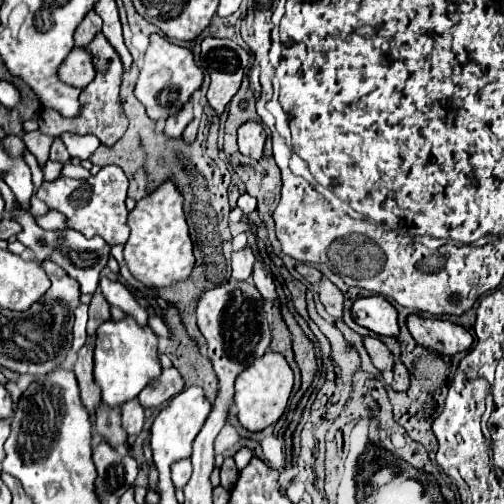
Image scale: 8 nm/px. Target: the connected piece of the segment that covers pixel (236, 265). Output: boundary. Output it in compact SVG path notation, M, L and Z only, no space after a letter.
M247 245L243 251L231 253L231 275L235 279L249 279L253 271L253 253L251 247Z

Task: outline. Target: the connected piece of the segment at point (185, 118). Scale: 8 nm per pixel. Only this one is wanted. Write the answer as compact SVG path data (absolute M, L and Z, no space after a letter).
M193 99L189 103L185 103L183 111L177 111L175 115L171 115L167 119L167 125L165 125L165 133L167 137L173 137L173 139L179 139L183 129L187 127L187 123L193 119Z

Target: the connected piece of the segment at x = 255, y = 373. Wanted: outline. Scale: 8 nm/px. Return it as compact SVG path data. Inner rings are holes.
M267 351L263 357L255 359L247 369L243 369L237 375L235 381L235 397L233 403L237 407L237 419L247 431L261 431L273 423L285 413L289 395L293 389L293 371L287 365L285 357L273 351Z

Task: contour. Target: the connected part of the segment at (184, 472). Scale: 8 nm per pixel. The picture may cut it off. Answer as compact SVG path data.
M183 459L183 461L177 461L173 467L171 467L171 473L173 473L173 485L177 489L183 489L191 477L191 461L189 459Z

